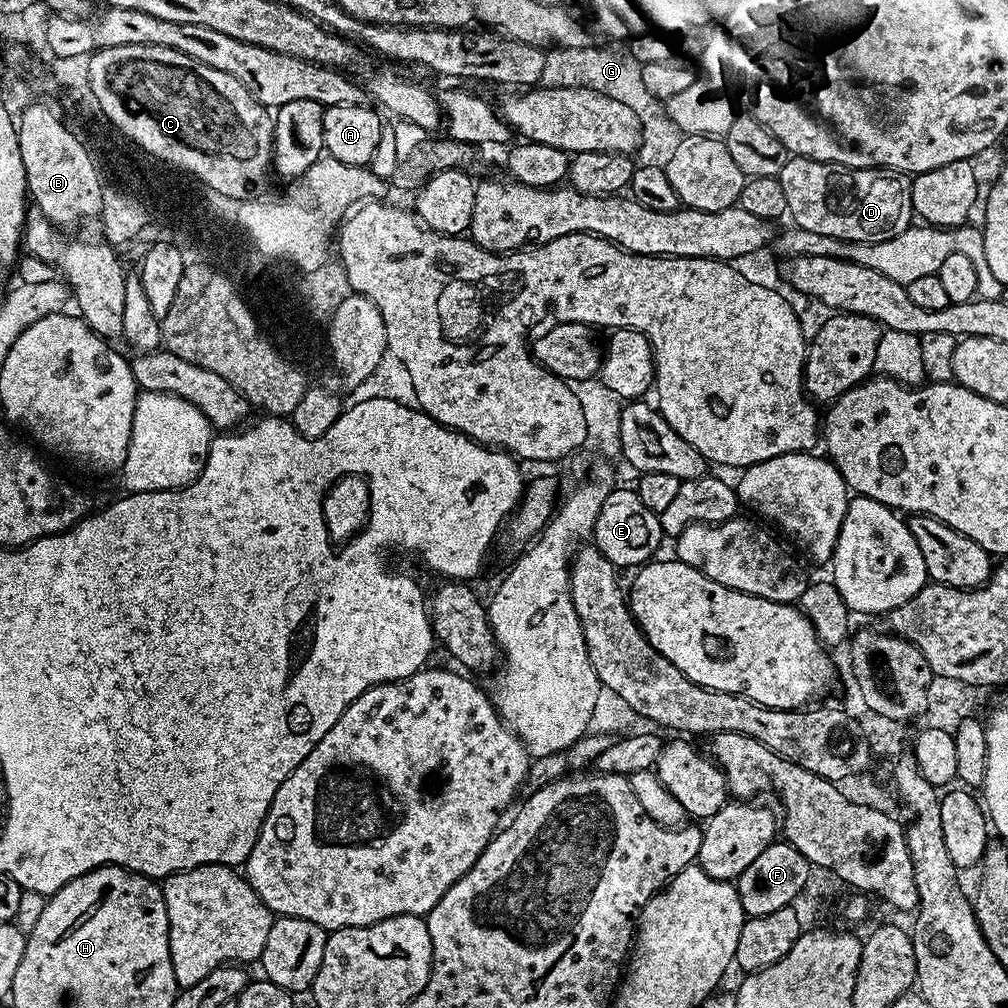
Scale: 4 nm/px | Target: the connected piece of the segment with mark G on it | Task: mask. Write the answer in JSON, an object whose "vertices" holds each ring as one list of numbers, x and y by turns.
{"vertices":[[622,42,594,47,553,47,545,53,539,85,543,88,584,88,624,103,638,115,641,126,637,163,644,167,663,169,671,161,682,134,677,125,668,119,663,103,643,85,642,68,643,65]]}

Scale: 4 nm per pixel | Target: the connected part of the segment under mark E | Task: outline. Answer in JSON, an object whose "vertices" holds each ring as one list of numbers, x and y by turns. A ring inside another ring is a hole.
{"vertices":[[616,486,606,498,606,502,602,502,602,510,598,510,591,539,594,541,594,547,610,563,616,565,617,569,635,570,649,563,659,553,656,551,660,548,660,540,665,539,665,534,660,528,658,513,643,504,642,498,638,498,638,494,631,487]]}

